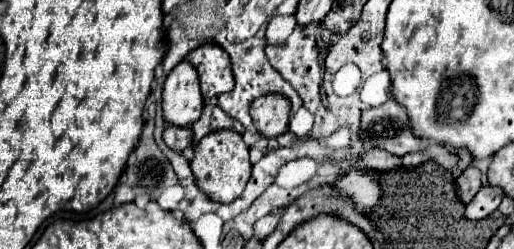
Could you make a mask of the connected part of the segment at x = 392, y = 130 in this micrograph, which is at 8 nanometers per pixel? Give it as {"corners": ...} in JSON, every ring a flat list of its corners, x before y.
{"corners":[[395,100,365,110,361,116,361,130,367,144,397,156,425,150,423,140,417,138,409,126,405,108]]}

